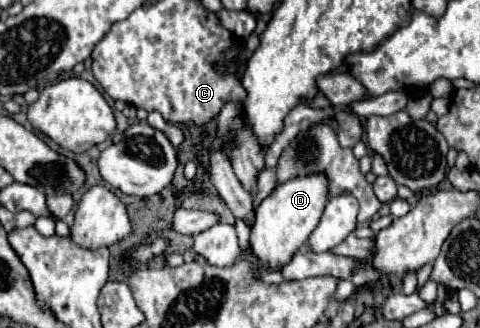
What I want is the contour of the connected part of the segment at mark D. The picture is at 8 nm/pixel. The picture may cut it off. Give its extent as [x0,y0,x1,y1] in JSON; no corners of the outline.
[250,172,328,268]

